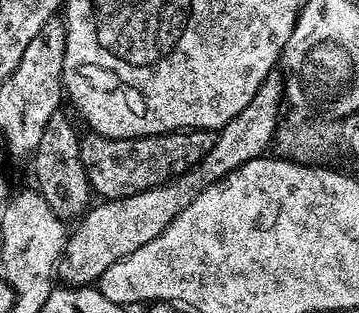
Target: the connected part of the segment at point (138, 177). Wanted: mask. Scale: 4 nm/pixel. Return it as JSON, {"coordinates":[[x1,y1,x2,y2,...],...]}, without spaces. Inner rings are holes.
{"coordinates":[[182,129,159,137,131,139,109,139,89,131,80,138,83,167,92,192,98,198,114,201,127,195,139,195,139,191,158,189,173,178,182,177,211,151,216,138,212,129]]}

